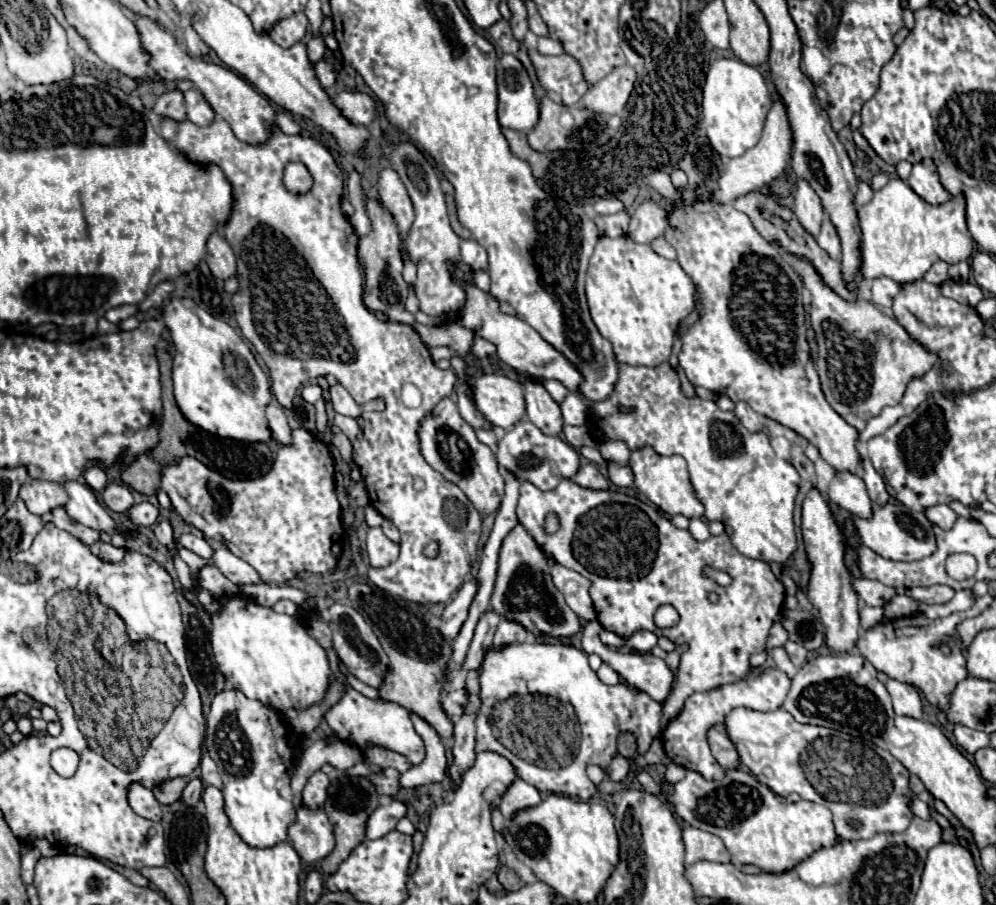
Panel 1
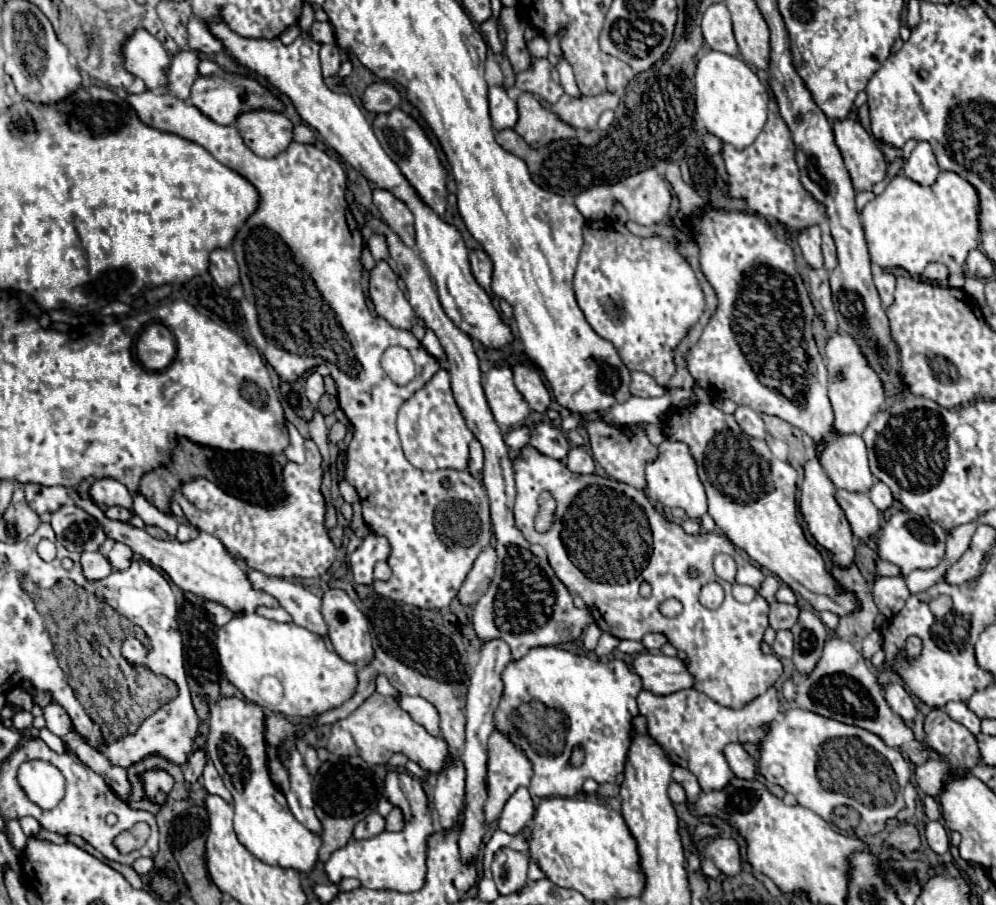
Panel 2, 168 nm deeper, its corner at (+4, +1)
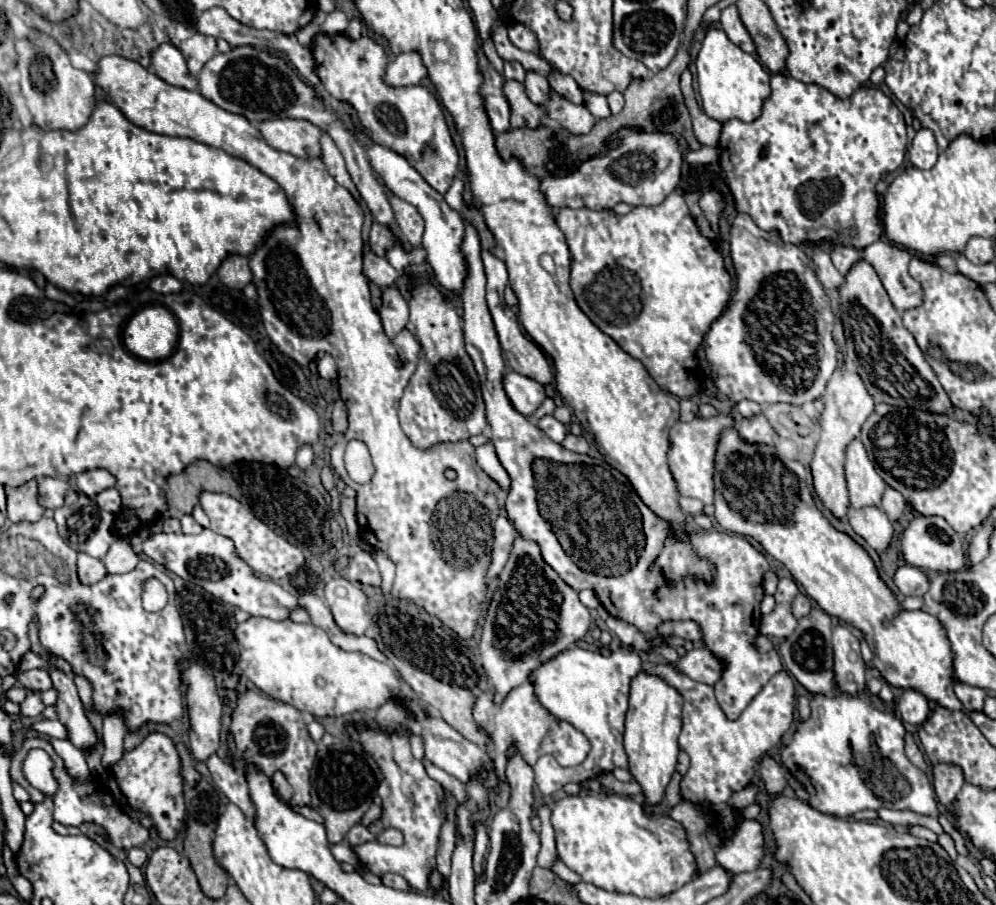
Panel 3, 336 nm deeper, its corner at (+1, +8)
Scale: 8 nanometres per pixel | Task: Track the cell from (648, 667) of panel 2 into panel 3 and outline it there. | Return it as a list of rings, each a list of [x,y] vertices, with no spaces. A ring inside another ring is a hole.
[[[705,646],[703,648],[695,648],[695,650],[689,650],[679,662],[677,662],[677,668],[681,672],[685,672],[689,678],[697,680],[697,682],[703,682],[703,684],[715,684],[723,670],[725,670],[725,662],[715,658],[715,654],[711,654],[711,650],[707,650]]]

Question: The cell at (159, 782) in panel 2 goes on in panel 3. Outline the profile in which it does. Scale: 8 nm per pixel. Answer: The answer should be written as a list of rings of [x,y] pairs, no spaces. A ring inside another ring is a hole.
[[[151,732],[137,748],[131,752],[123,752],[121,760],[111,766],[111,772],[119,784],[119,790],[127,798],[129,806],[139,808],[147,814],[157,834],[171,842],[179,834],[185,818],[185,802],[183,802],[183,778],[181,778],[181,760],[173,740],[167,734]]]

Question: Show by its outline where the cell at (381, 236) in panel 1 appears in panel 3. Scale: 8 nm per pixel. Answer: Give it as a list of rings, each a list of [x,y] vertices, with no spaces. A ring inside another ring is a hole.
[[[387,288],[383,292],[383,306],[379,308],[379,316],[383,322],[383,330],[387,336],[397,336],[407,320],[409,320],[409,306],[407,300],[393,288]]]

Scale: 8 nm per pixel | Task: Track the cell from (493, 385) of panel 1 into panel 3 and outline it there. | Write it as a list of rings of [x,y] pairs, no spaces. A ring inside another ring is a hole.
[[[517,372],[505,374],[505,392],[515,410],[521,412],[523,416],[531,416],[547,398],[543,384]]]

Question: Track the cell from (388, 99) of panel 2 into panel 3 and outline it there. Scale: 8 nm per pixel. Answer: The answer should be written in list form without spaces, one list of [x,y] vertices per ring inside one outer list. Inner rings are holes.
[[[397,54],[395,60],[389,64],[385,82],[391,86],[409,86],[419,84],[427,76],[427,68],[423,66],[423,60],[419,54]]]

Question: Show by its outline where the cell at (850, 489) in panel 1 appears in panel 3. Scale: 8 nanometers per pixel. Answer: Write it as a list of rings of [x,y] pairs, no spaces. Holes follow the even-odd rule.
[[[865,506],[861,510],[849,508],[847,520],[853,526],[853,530],[879,554],[885,552],[893,540],[893,524],[889,522],[887,514],[877,506]]]

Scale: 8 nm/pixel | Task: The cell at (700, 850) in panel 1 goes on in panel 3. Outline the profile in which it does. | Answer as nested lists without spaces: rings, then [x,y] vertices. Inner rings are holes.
[[[743,820],[733,838],[725,840],[715,854],[717,864],[733,874],[755,870],[765,856],[763,826],[757,820]]]

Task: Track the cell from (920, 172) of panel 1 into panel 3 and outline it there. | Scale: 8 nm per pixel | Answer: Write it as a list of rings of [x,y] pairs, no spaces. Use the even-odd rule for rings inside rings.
[[[921,128],[911,142],[909,160],[921,170],[929,170],[937,162],[937,156],[939,156],[939,148],[935,142],[935,136],[931,134],[931,130]]]

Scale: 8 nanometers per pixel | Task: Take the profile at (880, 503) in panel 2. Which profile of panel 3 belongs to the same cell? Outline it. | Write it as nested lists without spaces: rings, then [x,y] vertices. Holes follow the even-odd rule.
[[[885,488],[885,494],[883,494],[883,500],[881,500],[881,508],[885,510],[885,514],[889,516],[889,520],[899,520],[901,518],[901,514],[903,514],[903,510],[905,510],[905,498],[897,492],[897,490],[893,490],[893,488]]]

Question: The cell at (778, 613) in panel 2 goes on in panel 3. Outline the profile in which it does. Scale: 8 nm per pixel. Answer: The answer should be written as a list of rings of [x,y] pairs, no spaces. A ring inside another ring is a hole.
[[[797,594],[797,598],[793,600],[793,616],[799,620],[803,616],[807,616],[811,612],[811,602],[805,594]]]

